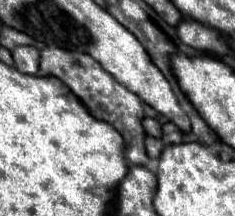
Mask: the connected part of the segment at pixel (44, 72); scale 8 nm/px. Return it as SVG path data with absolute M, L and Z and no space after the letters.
M48 46L40 52L40 66L38 66L38 76L52 76L62 80L70 92L82 102L84 110L102 120L112 124L124 140L124 158L128 160L128 164L140 166L144 164L148 158L144 154L144 128L142 128L142 104L138 100L138 96L134 92L130 92L128 88L120 86L106 70L102 70L102 66L98 62L94 62L94 58L90 58L88 54L82 52L68 52L56 46Z

